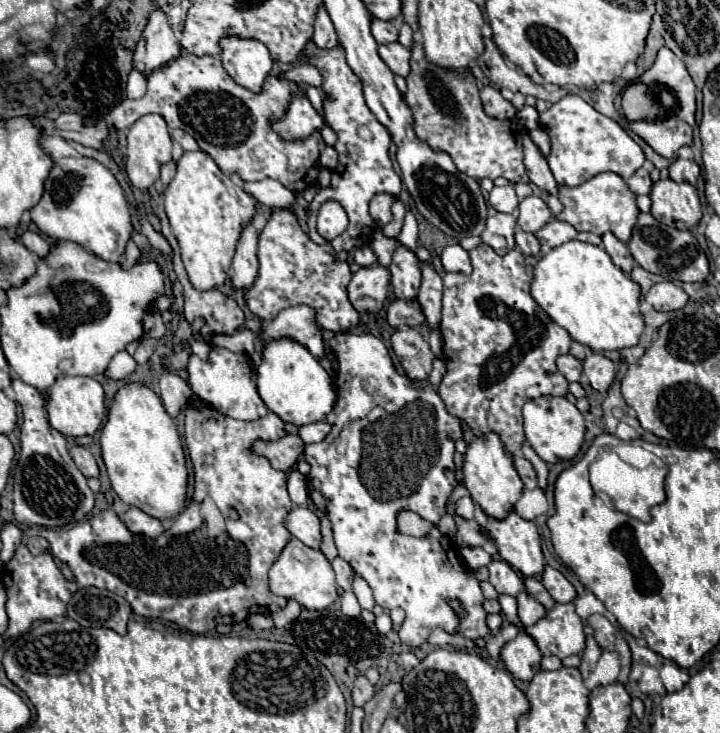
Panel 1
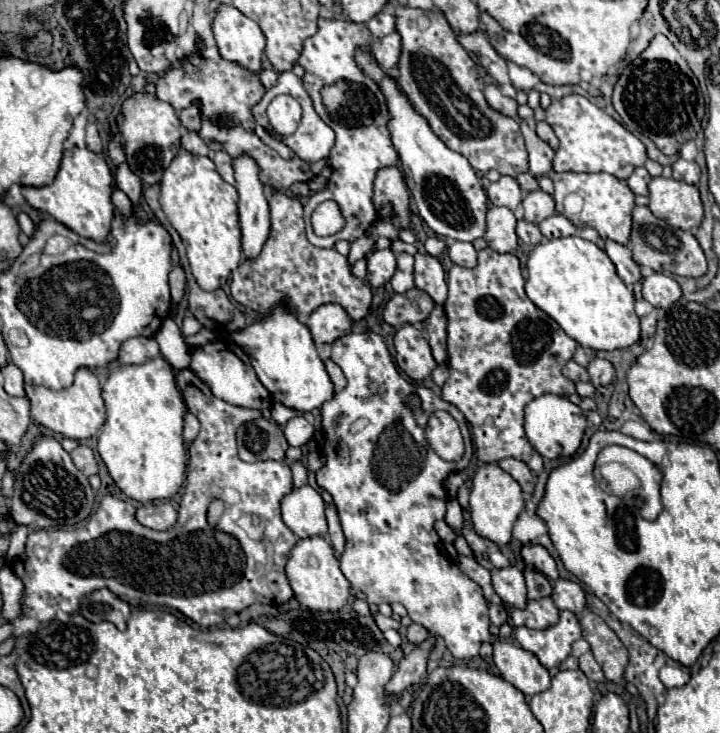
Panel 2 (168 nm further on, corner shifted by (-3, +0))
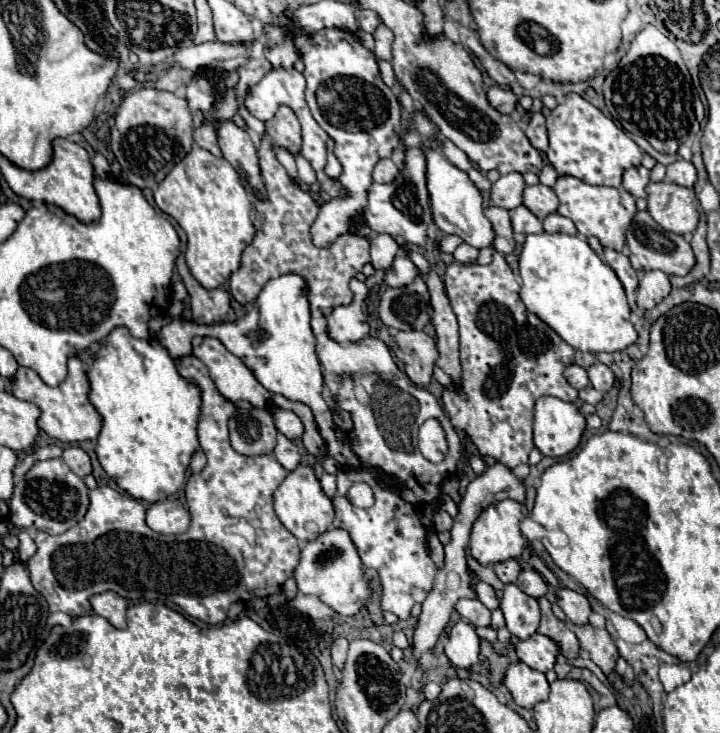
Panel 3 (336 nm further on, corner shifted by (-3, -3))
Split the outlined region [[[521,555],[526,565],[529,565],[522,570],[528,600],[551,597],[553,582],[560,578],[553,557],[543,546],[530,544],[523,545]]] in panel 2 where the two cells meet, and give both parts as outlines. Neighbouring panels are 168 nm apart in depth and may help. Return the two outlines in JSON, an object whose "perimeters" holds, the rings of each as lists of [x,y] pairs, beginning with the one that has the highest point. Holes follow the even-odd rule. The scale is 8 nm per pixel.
{"perimeters":[[[[524,544],[521,555],[526,565],[532,566],[538,572],[545,574],[552,583],[560,578],[555,560],[543,546]]],[[[532,566],[524,567],[522,574],[527,587],[528,600],[539,600],[539,598],[551,597],[553,583],[545,574],[538,572]]]]}

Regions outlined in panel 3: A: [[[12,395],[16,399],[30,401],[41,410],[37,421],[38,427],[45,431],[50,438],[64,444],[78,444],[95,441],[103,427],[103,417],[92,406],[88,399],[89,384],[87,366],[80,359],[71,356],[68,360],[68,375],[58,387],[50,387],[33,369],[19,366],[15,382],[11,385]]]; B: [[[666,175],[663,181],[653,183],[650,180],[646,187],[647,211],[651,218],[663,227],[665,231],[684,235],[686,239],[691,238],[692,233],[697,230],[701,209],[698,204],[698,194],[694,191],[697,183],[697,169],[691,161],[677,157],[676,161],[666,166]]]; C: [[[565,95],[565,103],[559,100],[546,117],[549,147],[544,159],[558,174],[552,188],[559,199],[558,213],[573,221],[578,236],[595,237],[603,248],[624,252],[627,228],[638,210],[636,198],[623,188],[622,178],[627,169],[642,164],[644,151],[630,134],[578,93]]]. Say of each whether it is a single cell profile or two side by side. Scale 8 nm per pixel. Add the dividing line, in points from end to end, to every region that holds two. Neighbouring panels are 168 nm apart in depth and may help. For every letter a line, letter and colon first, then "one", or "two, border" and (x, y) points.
A: one
B: two, border (662, 181), (674, 182), (693, 189)
C: two, border (558, 176), (575, 176), (590, 184), (621, 186)

